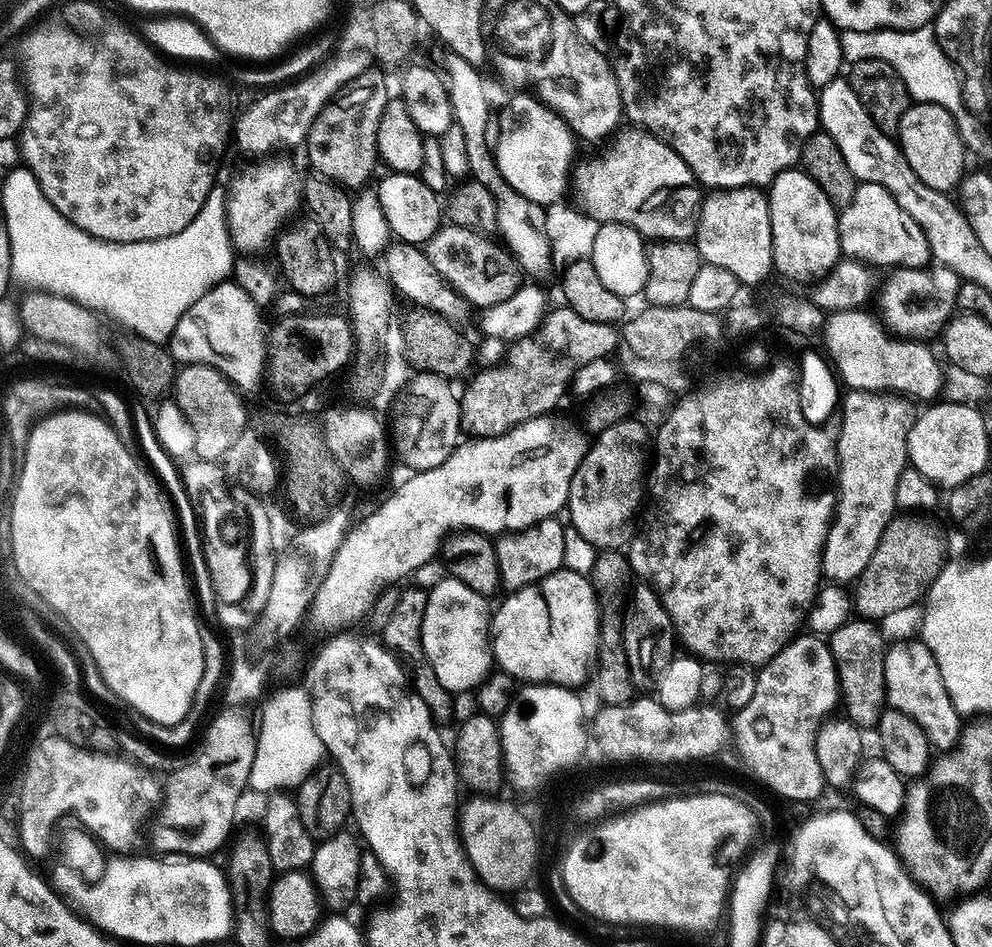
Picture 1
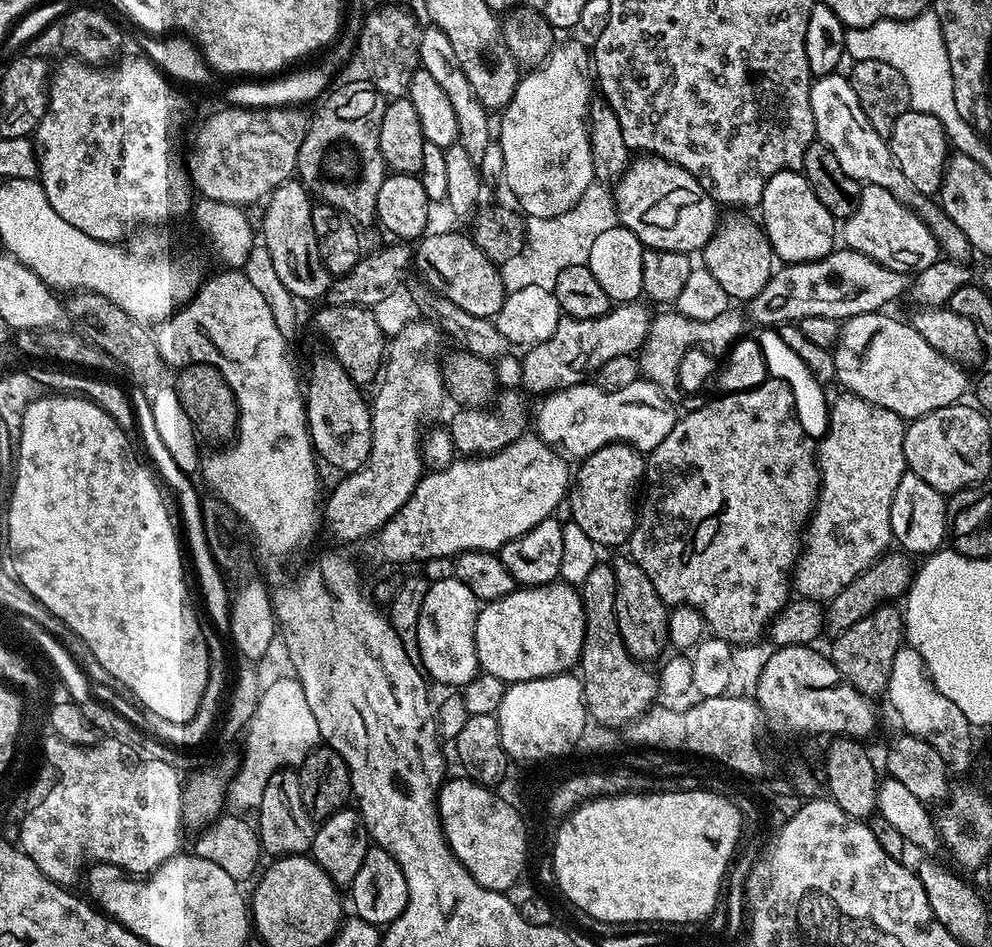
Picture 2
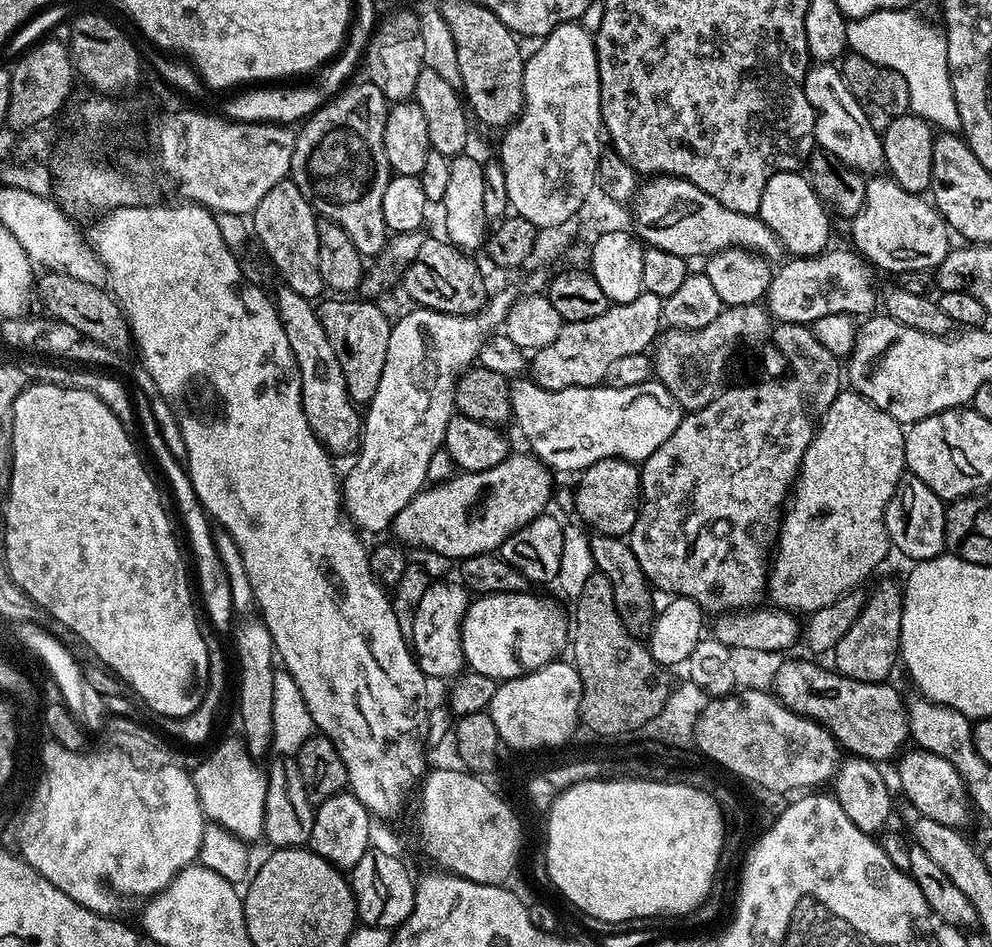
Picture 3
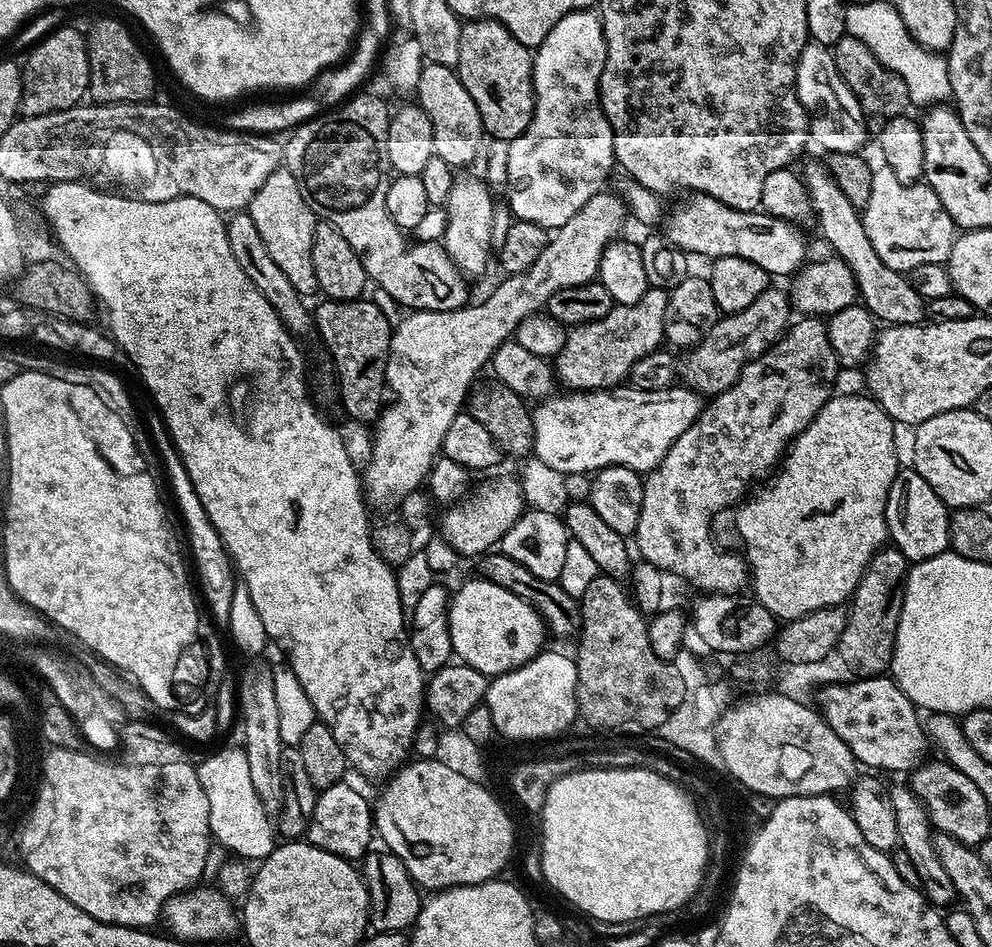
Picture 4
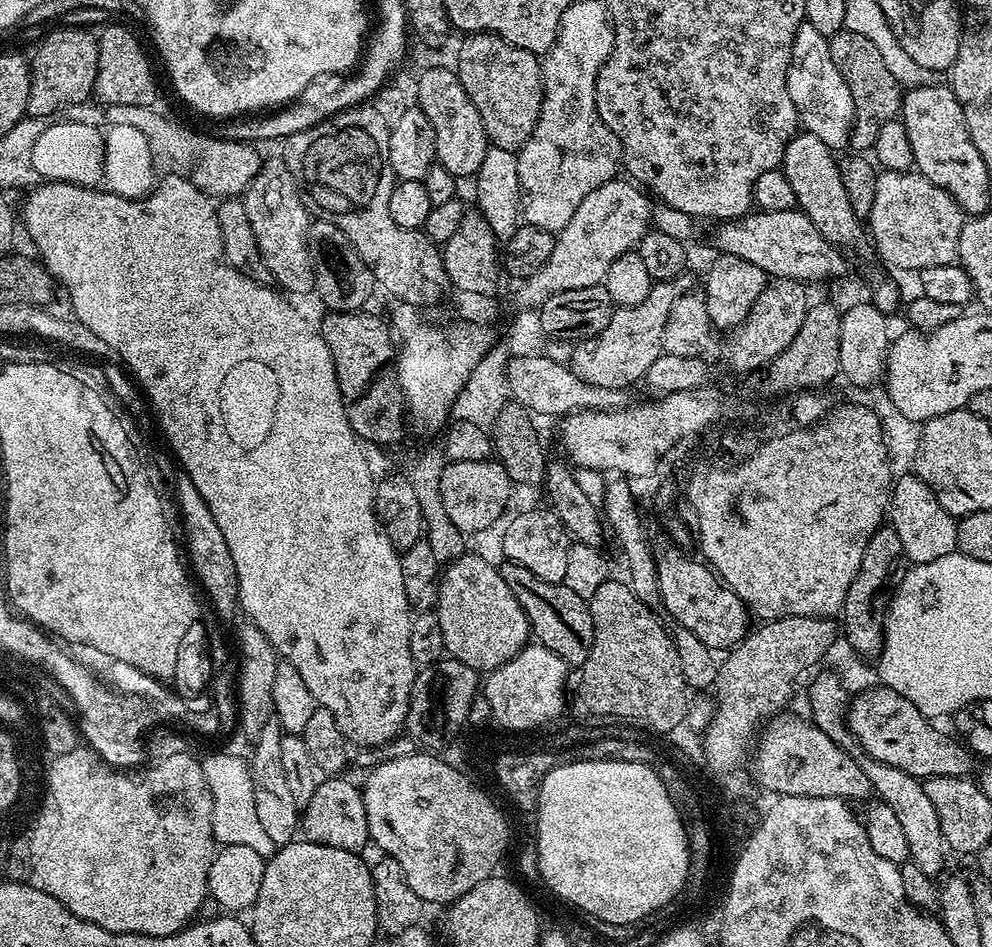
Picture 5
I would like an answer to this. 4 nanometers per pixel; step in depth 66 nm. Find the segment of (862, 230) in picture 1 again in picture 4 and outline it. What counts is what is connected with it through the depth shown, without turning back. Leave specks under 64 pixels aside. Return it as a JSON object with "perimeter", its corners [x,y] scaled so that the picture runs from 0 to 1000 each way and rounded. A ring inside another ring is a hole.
{"perimeter":[[[890,175],[879,183],[877,213],[869,222],[869,231],[873,251],[877,251],[877,260],[881,260],[885,272],[897,285],[912,289],[922,288],[925,281],[938,278],[955,280],[966,248],[964,235],[954,226],[954,218],[950,218],[936,194],[910,194],[901,188],[901,180]]]}

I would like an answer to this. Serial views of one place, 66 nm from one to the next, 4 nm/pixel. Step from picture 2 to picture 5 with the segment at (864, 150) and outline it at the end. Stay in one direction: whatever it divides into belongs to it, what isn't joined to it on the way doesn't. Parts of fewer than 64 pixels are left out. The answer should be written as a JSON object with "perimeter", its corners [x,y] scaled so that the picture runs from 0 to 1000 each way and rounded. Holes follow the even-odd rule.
{"perimeter":[[[813,23],[806,26],[800,40],[792,91],[796,95],[800,116],[806,121],[809,138],[821,141],[821,146],[829,146],[829,150],[833,150],[835,156],[847,158],[850,152],[852,155],[856,151],[859,141],[861,103],[857,103],[857,91],[853,91],[853,82],[849,82],[849,78],[845,78],[845,70],[841,70],[841,61],[837,61],[835,44],[836,39],[825,36],[825,32],[821,32],[821,27],[817,27]]]}

